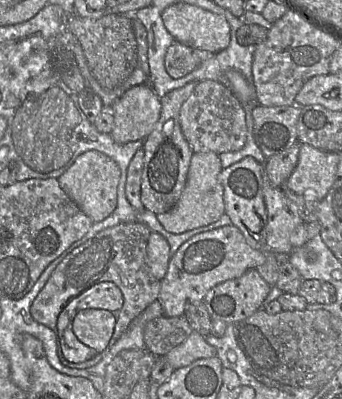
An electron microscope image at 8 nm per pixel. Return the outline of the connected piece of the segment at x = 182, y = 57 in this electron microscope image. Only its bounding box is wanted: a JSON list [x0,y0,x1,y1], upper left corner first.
[164,40,215,79]

